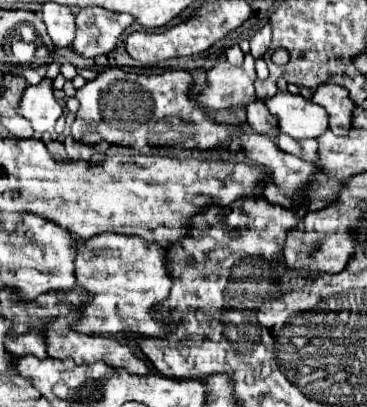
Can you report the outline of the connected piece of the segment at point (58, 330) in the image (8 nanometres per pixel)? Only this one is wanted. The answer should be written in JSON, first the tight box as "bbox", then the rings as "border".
{"bbox":[46,320,150,374],"border":[[[54,320],[46,330],[46,344],[48,344],[48,356],[56,360],[74,360],[76,364],[94,364],[96,360],[104,360],[108,364],[114,364],[116,368],[124,368],[134,374],[150,374],[148,364],[134,354],[130,346],[120,344],[118,340],[108,340],[94,334],[82,334],[70,328],[70,324],[64,324],[60,320]]]}

